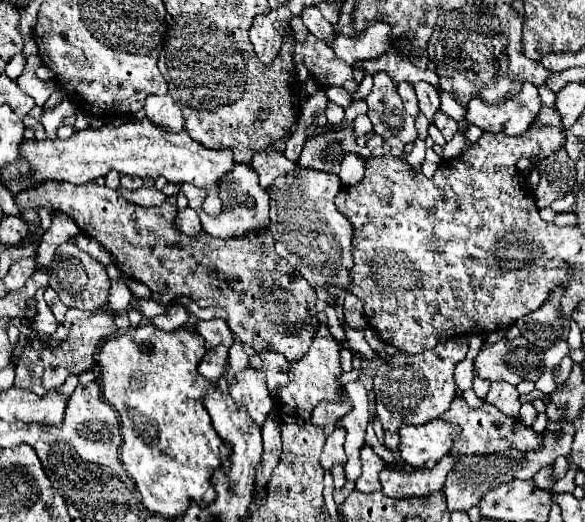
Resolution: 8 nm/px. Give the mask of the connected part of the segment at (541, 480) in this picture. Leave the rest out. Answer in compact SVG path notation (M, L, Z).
M551 466L549 468L541 468L541 472L537 472L533 476L533 482L537 484L537 488L543 488L543 490L551 488L555 484L555 478L551 476Z

